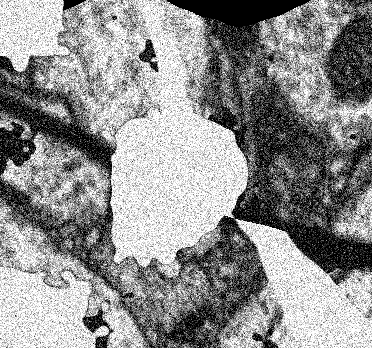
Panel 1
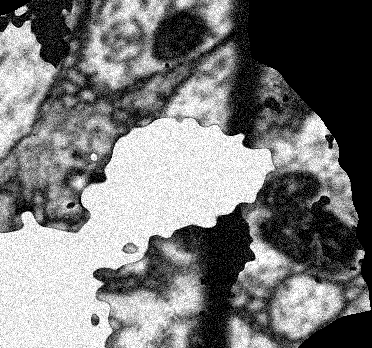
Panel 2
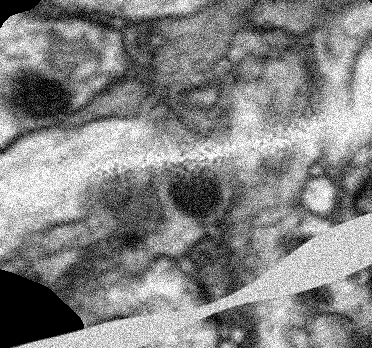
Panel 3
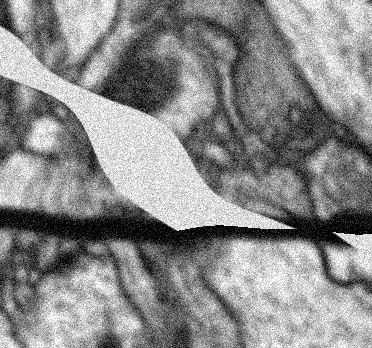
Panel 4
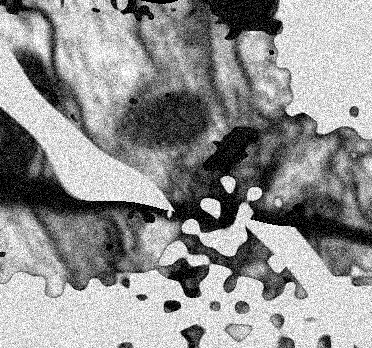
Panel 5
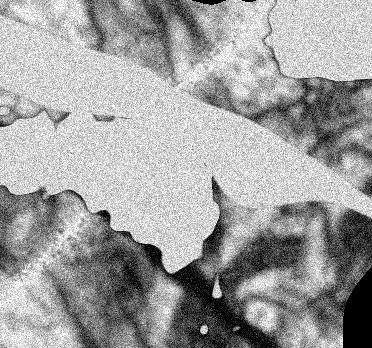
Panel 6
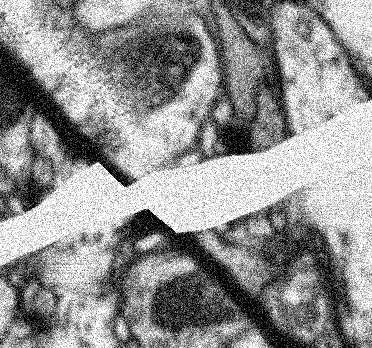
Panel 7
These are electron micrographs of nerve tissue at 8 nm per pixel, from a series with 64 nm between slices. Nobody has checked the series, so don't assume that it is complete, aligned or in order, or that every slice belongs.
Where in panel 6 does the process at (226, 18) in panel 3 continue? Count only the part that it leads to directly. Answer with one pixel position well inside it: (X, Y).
(87, 289)

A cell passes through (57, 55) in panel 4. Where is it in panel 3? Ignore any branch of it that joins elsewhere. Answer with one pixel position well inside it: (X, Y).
(362, 159)

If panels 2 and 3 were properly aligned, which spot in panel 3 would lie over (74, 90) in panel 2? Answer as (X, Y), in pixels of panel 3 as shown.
(143, 41)

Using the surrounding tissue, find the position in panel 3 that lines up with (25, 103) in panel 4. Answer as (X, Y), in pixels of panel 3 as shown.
(351, 181)

